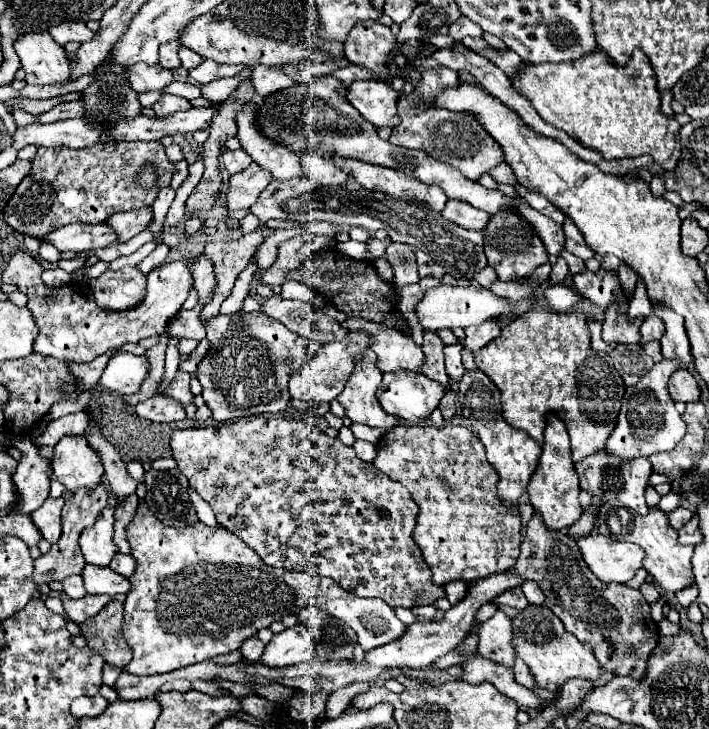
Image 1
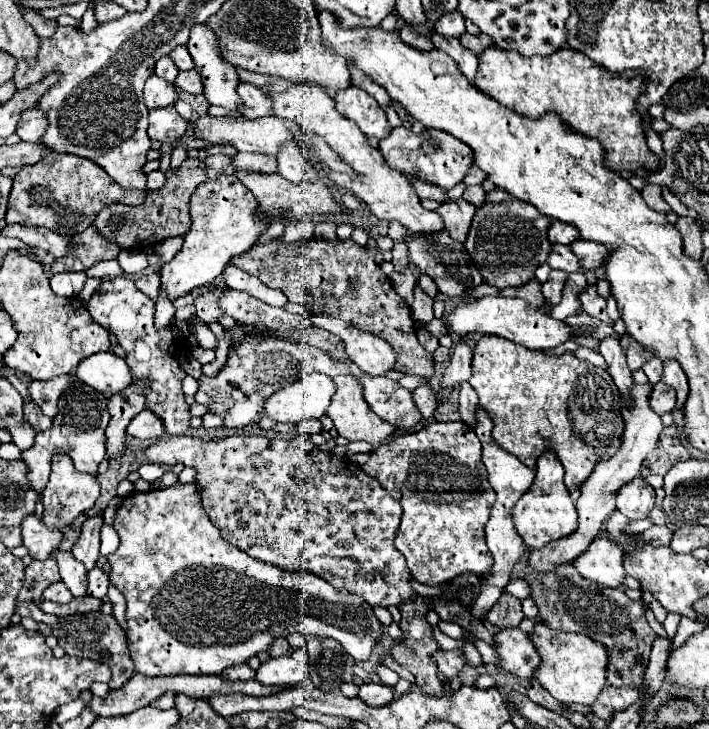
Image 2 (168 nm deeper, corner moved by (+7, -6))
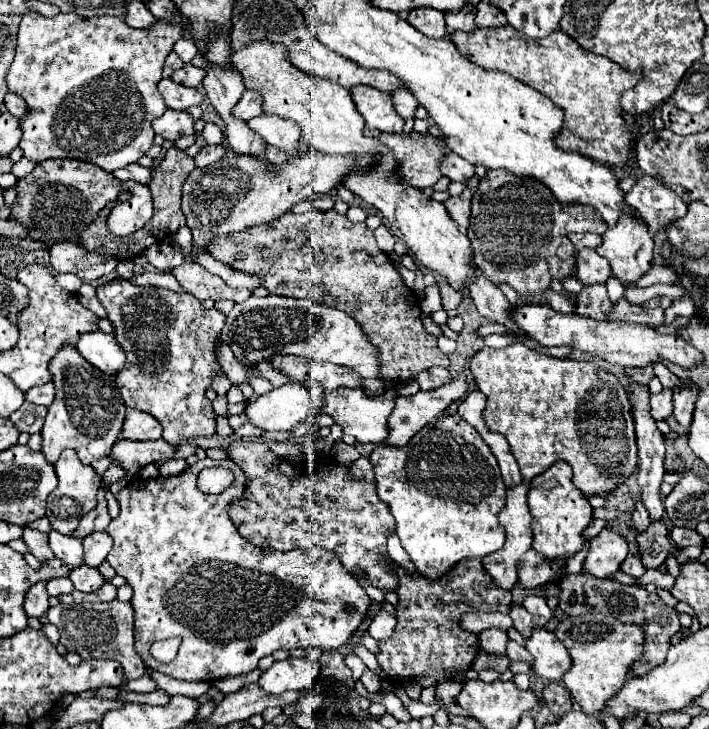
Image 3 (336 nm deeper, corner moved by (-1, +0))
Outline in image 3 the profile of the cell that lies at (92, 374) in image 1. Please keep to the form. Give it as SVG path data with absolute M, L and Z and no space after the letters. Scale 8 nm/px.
M42 384L36 388L30 388L30 392L26 392L26 402L32 404L42 404L42 406L50 406L54 400L54 384Z

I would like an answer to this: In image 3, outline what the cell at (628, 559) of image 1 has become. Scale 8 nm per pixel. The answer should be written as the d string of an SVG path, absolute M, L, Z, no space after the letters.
M604 528L590 540L590 552L584 560L584 572L596 578L608 578L618 572L622 560L628 554L626 538L612 528Z

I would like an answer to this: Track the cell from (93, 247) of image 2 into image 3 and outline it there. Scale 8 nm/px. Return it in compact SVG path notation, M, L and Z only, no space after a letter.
M76 242L52 244L48 254L50 254L50 268L54 268L54 272L72 272L84 282L90 282L114 272L118 264L116 258L86 252Z

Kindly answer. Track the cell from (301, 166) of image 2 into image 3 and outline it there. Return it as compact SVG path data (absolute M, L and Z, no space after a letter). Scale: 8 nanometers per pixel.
M262 114L248 122L249 127L260 134L268 144L284 150L284 152L294 152L300 146L300 128L274 114Z

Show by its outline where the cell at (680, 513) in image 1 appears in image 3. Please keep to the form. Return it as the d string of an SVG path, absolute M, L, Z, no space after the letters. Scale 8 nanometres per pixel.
M636 550L636 552L630 552L630 554L626 556L626 560L620 564L620 570L626 572L626 574L630 574L630 576L634 576L634 578L642 576L642 574L646 572L646 568L644 568L642 562L640 562L640 552L638 552L638 550Z

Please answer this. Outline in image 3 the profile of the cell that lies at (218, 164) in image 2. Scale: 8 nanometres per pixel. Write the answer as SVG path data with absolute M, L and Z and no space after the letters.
M206 144L204 148L200 148L200 152L194 156L194 162L198 168L204 168L208 164L214 164L216 160L220 160L224 156L224 146L210 146Z

